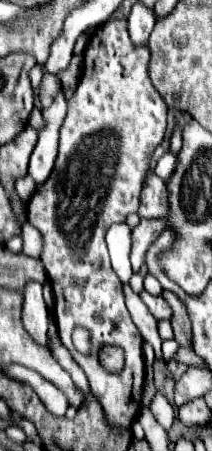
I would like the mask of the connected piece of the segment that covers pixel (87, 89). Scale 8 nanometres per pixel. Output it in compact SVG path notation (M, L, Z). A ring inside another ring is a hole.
M108 20L102 26L98 26L88 40L88 46L84 50L84 62L82 62L82 76L78 80L78 86L74 90L74 96L68 100L68 114L60 130L60 152L56 158L54 172L50 178L36 188L34 196L28 202L28 222L40 230L44 238L40 260L48 272L54 296L56 296L56 326L58 334L62 338L62 344L68 348L72 358L78 362L78 366L86 372L88 384L96 400L102 404L106 418L112 426L130 428L132 422L138 416L140 400L142 400L142 388L144 388L144 358L142 358L142 336L138 328L134 326L128 308L124 304L122 294L122 282L114 274L104 242L104 234L110 224L126 222L128 214L138 212L140 206L140 190L142 182L148 170L148 160L154 154L156 146L164 140L166 134L166 104L162 102L160 94L154 90L150 78L148 78L148 60L150 52L146 46L134 46L130 42L130 34L126 30L126 20ZM74 120L84 120L80 126L80 132L74 140ZM122 120L140 120L140 186L120 186L120 184L132 184L132 180L138 178L134 148L130 140L130 132L124 126ZM76 326L82 326L90 330L92 334L92 356L82 356L74 350L70 342L70 334ZM102 346L118 346L124 350L124 370L120 374L110 374L102 368L98 354Z

